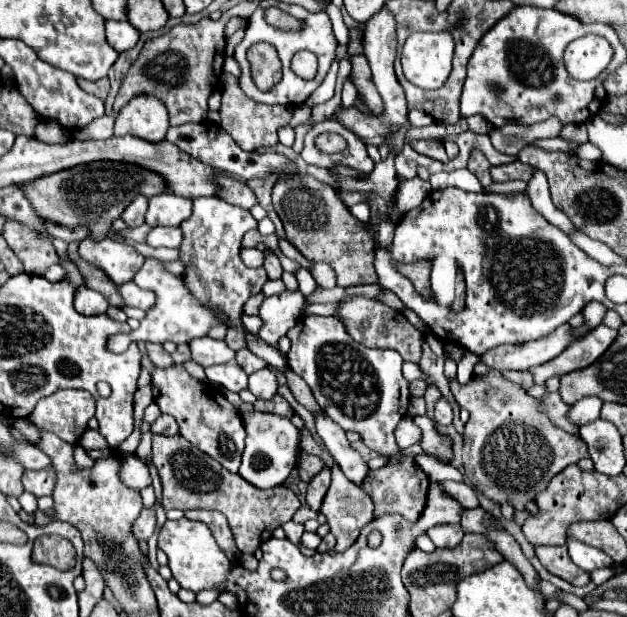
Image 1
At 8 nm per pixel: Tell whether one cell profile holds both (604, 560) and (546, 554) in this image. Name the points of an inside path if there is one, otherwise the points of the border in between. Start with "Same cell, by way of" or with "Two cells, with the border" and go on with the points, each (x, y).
Two cells, with the border (565, 544), (568, 546), (568, 553), (571, 557), (571, 560), (579, 568), (582, 568), (583, 570), (585, 570), (585, 572), (590, 573)

